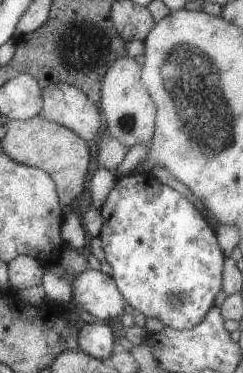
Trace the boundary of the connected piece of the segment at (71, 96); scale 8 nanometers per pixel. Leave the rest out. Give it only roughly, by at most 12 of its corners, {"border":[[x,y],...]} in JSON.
{"border":[[41,85],[40,117],[86,142],[98,107],[78,87]]}

